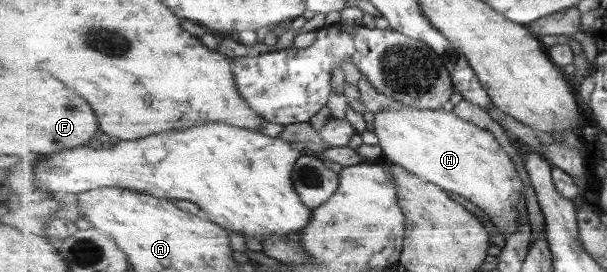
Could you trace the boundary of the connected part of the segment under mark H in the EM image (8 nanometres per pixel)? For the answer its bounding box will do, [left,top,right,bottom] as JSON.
[373,105,524,239]

